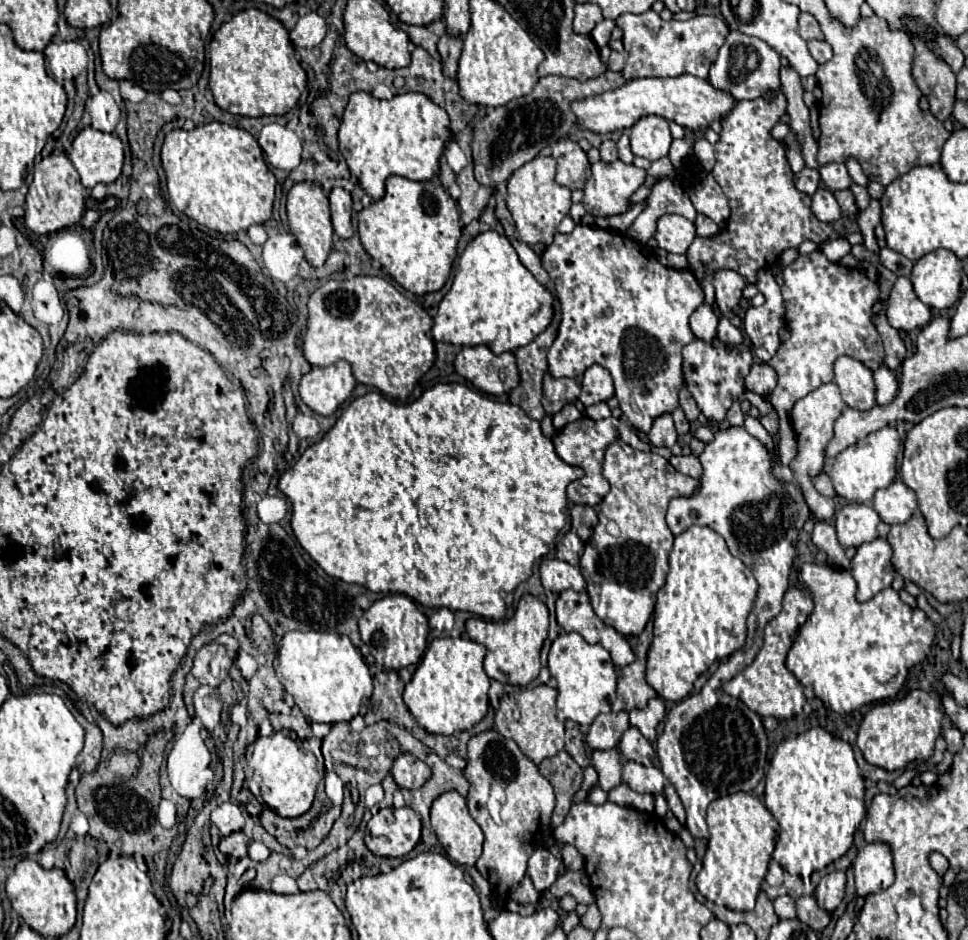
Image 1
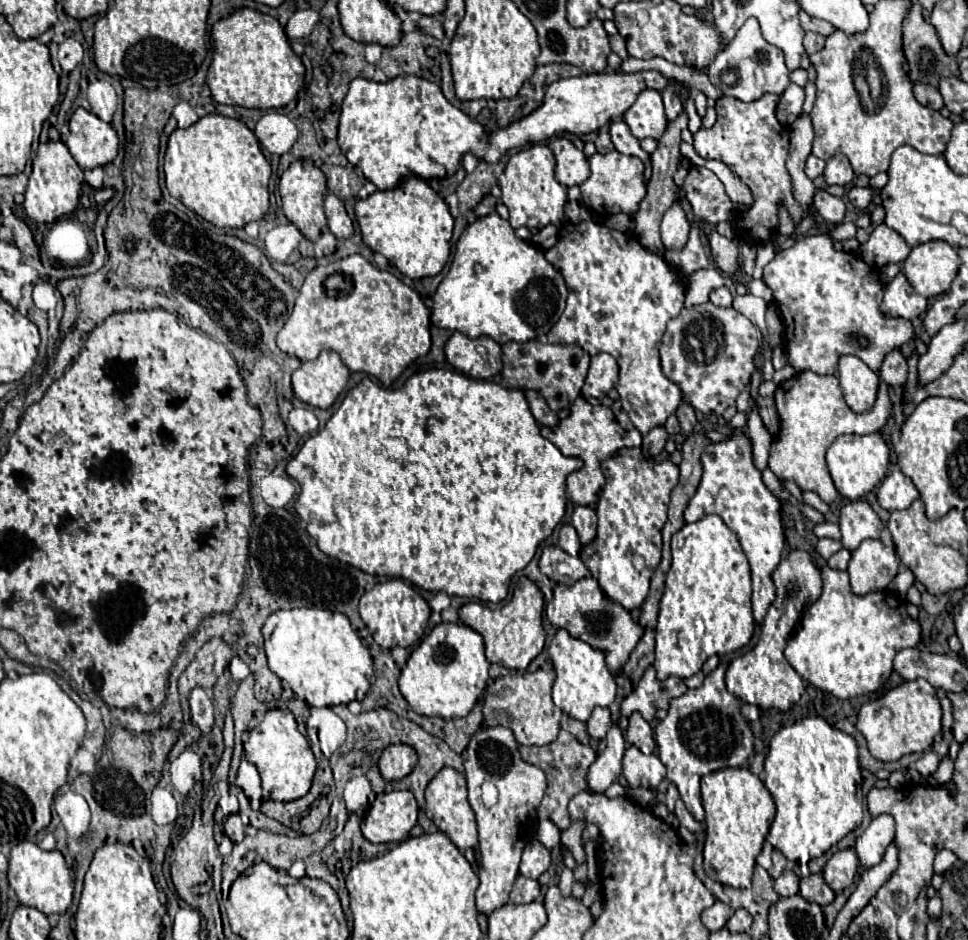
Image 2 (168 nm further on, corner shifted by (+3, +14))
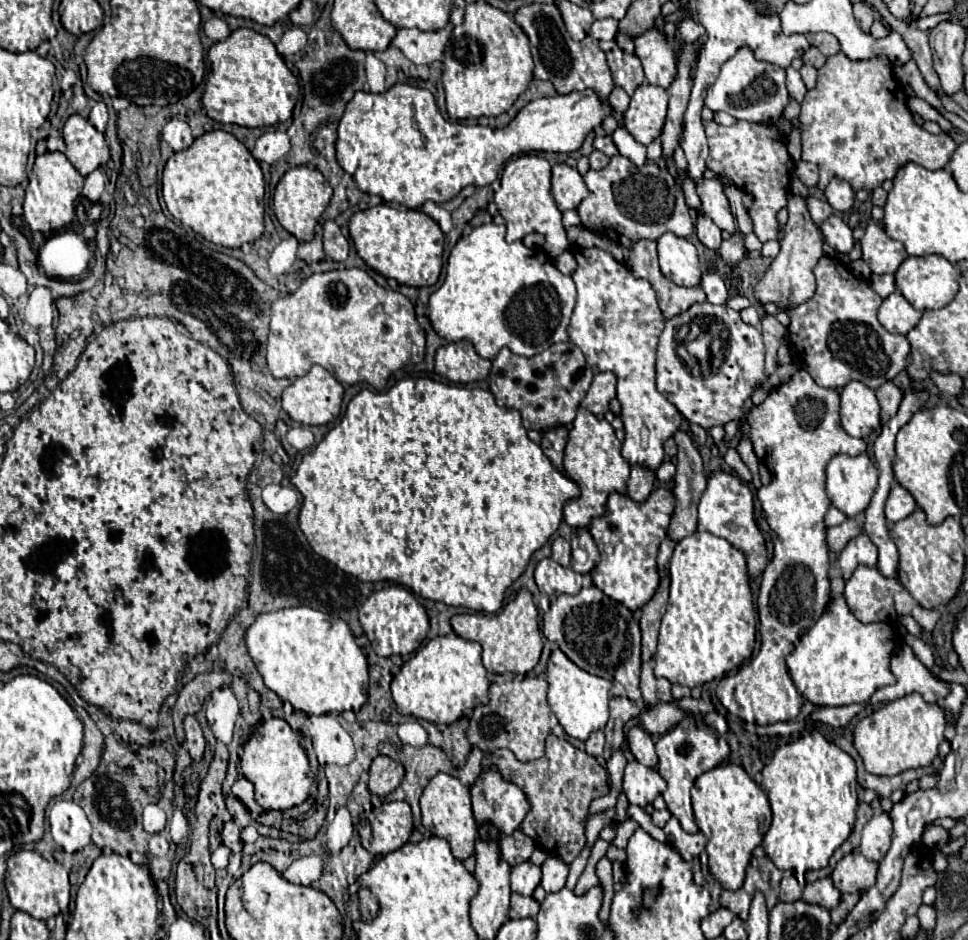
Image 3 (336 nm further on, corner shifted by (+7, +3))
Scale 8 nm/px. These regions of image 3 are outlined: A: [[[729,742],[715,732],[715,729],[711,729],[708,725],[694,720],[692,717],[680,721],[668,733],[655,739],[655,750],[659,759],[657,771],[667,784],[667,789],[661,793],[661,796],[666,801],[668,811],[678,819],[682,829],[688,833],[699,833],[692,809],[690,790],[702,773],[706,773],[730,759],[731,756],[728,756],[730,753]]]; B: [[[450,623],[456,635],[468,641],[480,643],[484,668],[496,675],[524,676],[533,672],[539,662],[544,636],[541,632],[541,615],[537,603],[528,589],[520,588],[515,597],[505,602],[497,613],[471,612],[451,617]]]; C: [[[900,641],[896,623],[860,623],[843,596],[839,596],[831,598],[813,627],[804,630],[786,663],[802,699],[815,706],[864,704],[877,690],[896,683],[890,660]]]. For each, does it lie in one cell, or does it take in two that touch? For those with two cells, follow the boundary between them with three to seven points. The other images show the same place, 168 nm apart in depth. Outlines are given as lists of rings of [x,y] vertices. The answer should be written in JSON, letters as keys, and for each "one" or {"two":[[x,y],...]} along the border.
{"A":"one","B":"one","C":"one"}

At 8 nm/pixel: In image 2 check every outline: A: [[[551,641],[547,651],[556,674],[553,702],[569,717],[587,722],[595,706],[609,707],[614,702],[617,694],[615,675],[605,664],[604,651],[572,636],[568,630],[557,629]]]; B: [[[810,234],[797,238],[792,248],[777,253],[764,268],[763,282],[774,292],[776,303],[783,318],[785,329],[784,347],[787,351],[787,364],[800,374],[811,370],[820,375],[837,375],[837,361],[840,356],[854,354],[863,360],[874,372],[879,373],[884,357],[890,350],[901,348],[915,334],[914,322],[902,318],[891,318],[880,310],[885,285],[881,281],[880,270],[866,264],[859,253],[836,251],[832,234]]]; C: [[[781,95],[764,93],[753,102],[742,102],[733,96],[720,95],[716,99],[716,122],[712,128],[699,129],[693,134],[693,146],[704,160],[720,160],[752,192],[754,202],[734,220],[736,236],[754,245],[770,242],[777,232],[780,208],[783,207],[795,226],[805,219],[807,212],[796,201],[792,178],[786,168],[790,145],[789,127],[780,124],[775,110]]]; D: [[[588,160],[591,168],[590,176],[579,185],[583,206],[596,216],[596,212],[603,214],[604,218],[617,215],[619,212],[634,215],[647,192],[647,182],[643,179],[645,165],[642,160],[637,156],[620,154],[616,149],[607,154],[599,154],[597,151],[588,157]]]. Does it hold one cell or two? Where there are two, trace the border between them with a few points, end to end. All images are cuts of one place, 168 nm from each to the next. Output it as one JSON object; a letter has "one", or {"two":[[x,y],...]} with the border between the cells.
{"A":"one","B":"one","C":"one","D":"one"}

